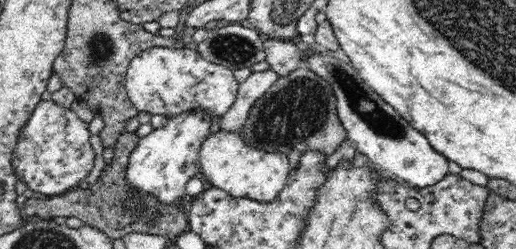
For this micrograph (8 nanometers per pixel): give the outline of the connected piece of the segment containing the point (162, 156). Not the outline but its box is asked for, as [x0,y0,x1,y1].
[125,110,212,206]

